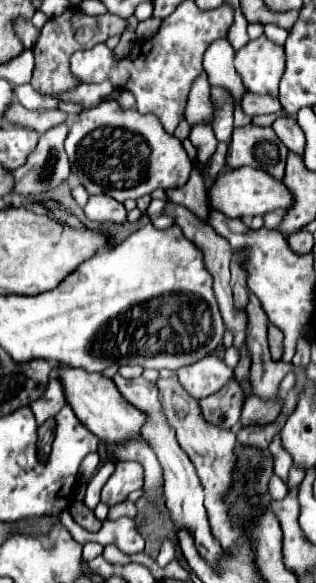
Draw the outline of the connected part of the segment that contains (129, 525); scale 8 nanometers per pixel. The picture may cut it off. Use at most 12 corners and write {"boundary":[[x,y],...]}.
{"boundary":[[68,511],[60,521],[82,545],[116,545],[126,555],[144,549],[134,519],[104,519],[96,533],[78,529]]}

